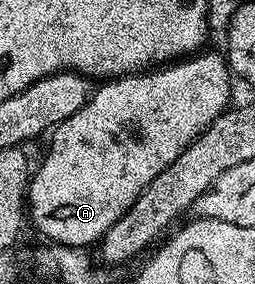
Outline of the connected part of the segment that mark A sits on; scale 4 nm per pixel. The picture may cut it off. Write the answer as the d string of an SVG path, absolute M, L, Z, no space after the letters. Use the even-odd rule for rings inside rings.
M198 52L196 55L190 55L184 59L178 60L176 63L166 64L164 67L150 69L143 73L129 73L126 77L115 77L104 82L105 85L101 90L94 92L89 100L85 102L83 107L79 107L79 111L75 111L75 115L67 118L63 124L52 130L51 138L53 142L49 145L49 154L41 161L41 166L36 166L35 172L32 174L29 182L29 191L27 194L27 215L31 220L31 225L38 229L45 236L44 240L49 243L59 245L76 245L78 247L89 247L89 244L100 242L105 236L105 232L122 217L122 215L131 208L135 203L135 199L139 199L139 195L151 182L157 178L167 167L171 167L171 163L175 163L175 159L179 159L179 155L194 141L195 138L203 132L210 123L218 117L226 109L230 108L229 101L229 81L231 82L231 70L227 64L226 58L220 52L205 53Z

